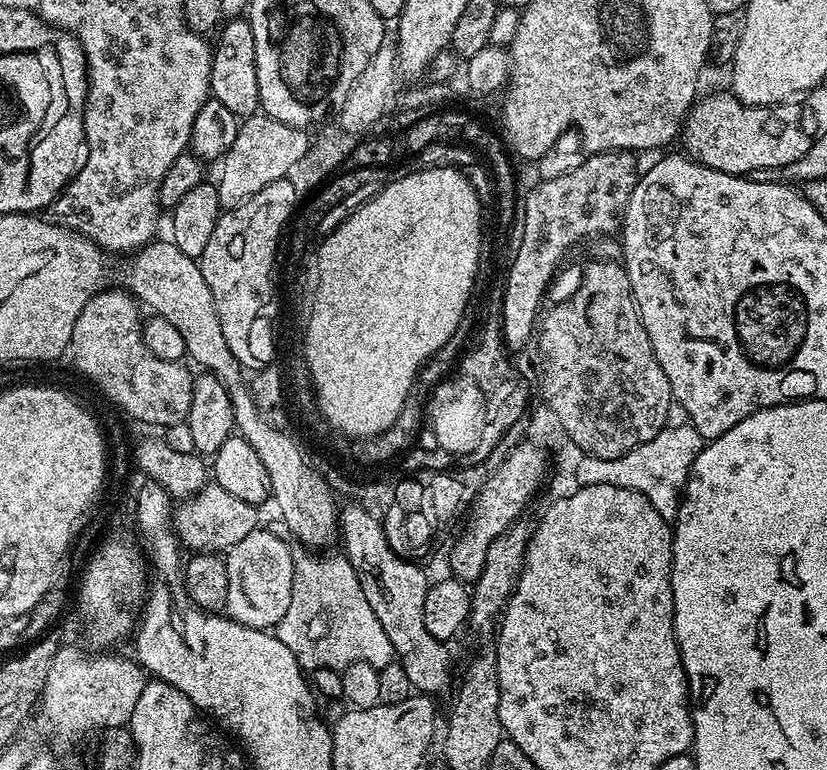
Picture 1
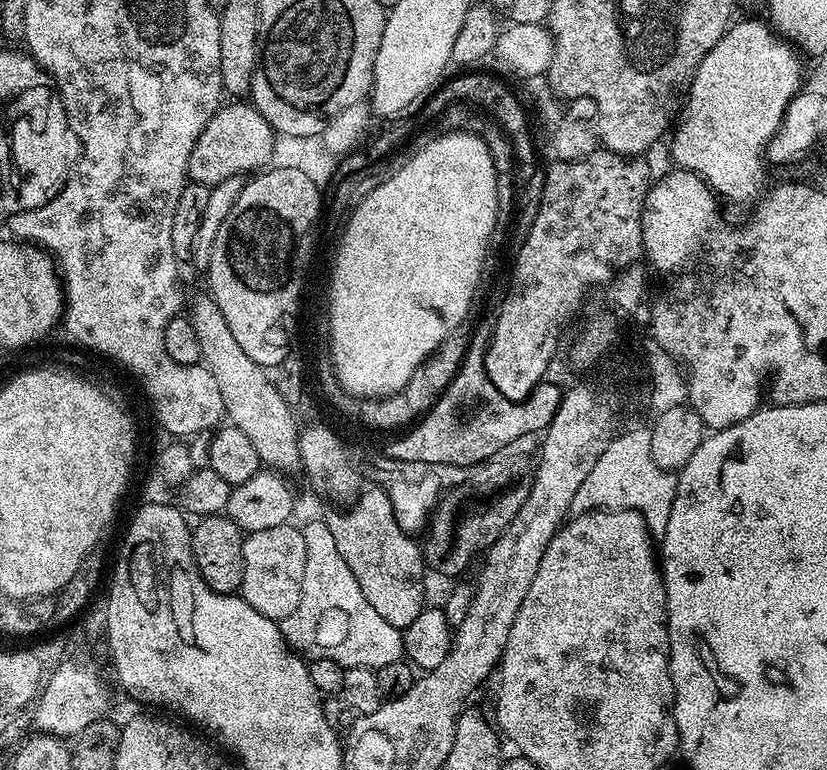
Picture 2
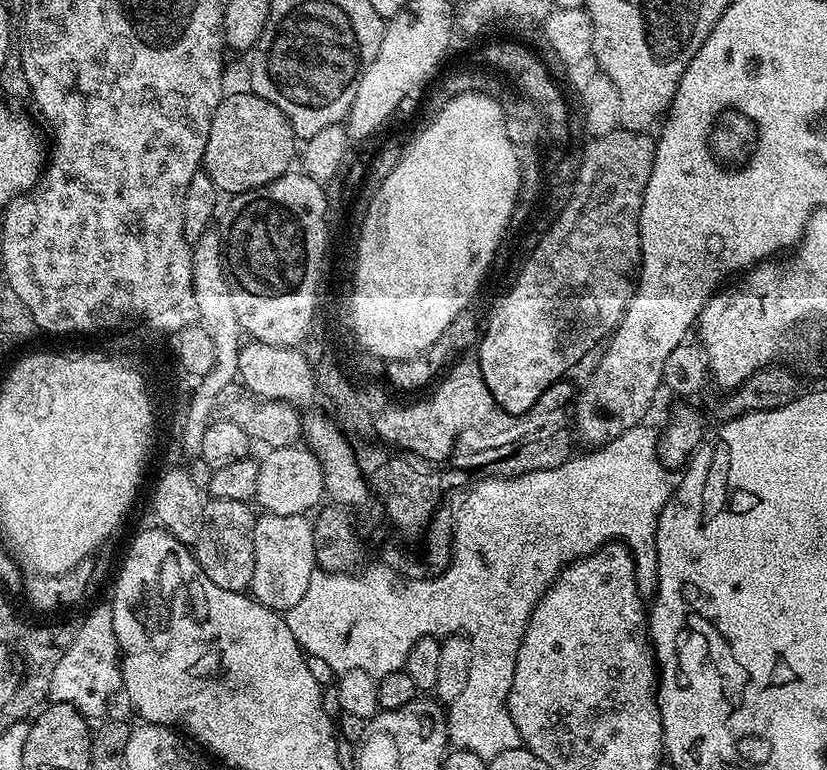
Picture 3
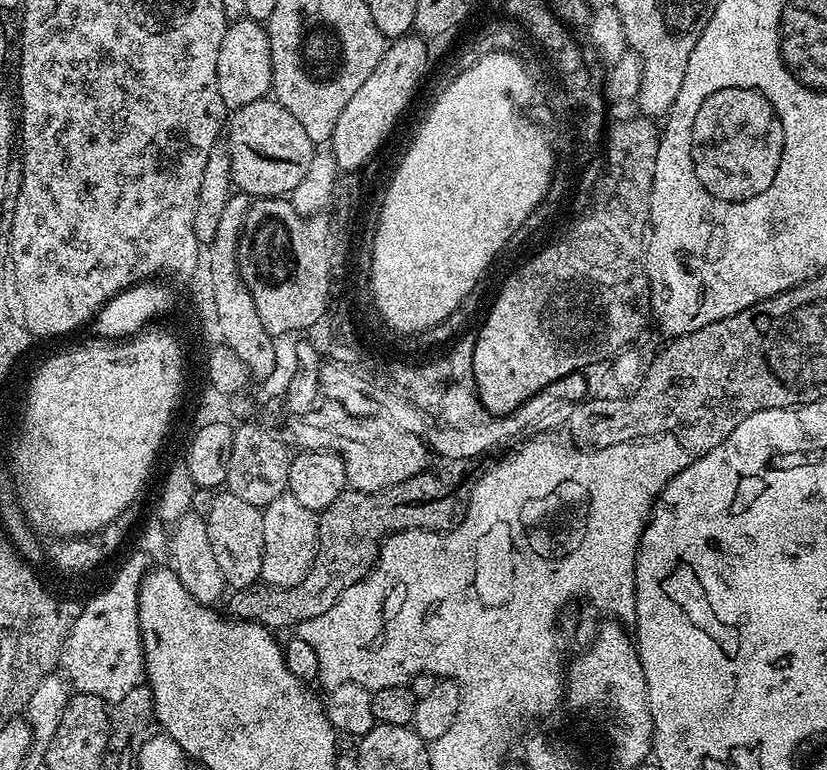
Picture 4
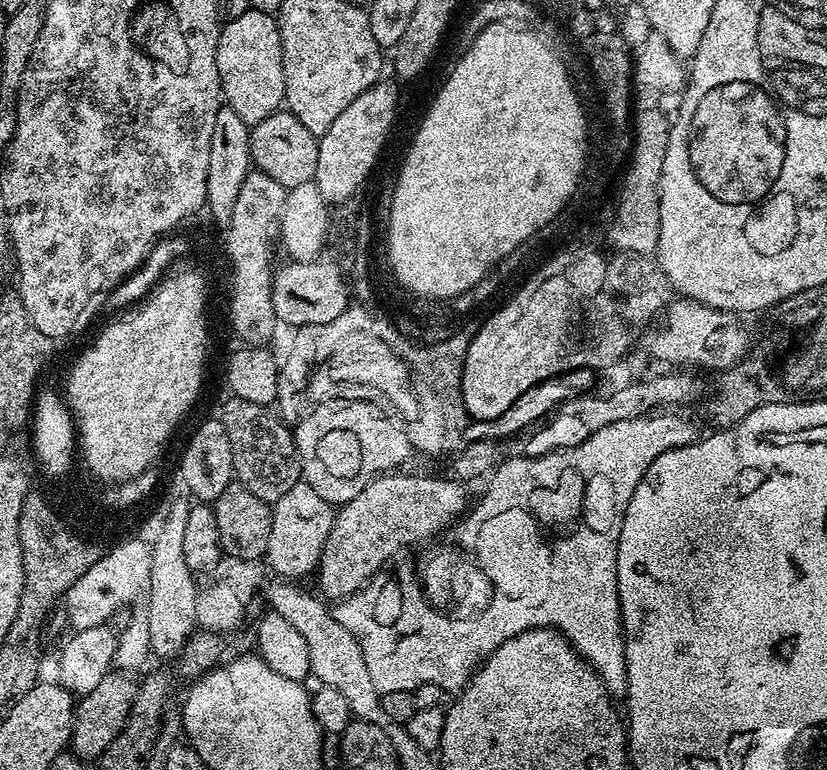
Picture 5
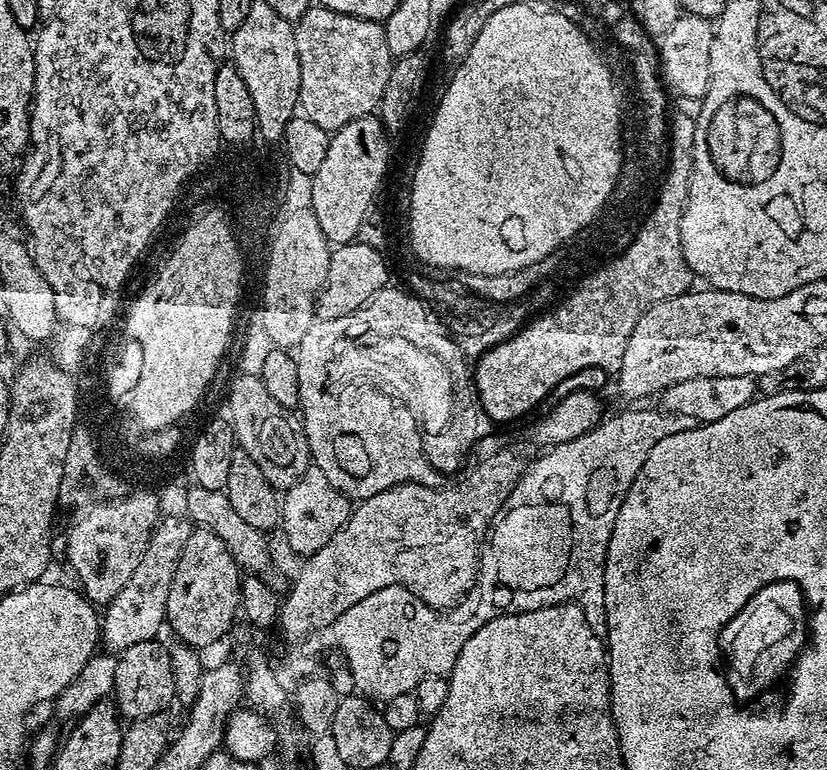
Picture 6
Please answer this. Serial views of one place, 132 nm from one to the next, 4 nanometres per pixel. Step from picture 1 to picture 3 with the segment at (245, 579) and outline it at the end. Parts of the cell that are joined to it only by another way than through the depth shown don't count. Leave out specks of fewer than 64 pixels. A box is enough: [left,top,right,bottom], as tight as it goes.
[251,514,317,614]

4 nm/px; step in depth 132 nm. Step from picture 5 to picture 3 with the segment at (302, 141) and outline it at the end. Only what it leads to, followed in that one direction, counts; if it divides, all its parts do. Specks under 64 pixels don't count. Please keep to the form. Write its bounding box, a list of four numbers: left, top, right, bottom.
[202,90,297,193]

